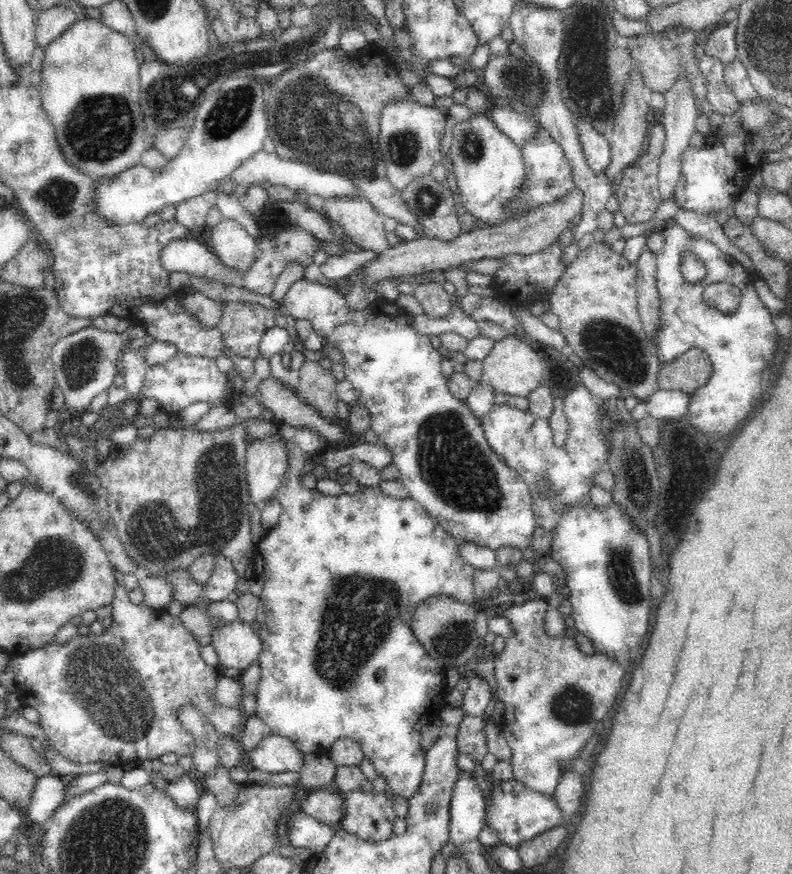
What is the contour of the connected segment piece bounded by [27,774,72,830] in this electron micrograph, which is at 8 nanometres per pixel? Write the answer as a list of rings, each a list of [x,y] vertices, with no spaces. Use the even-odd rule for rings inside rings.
[[[51,774],[37,777],[31,801],[27,804],[28,818],[36,826],[34,830],[44,825],[53,816],[54,812],[60,808],[60,804],[67,791],[67,784],[71,780],[72,776]]]

